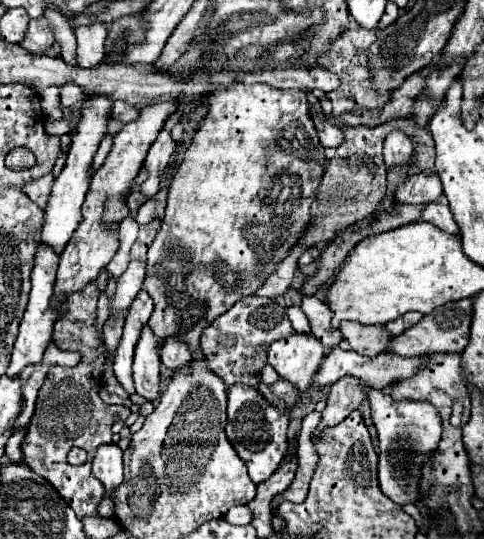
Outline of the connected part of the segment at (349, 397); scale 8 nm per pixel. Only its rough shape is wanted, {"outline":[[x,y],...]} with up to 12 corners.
{"outline":[[360,379],[334,383],[312,437],[322,439],[360,407],[366,393]]}

